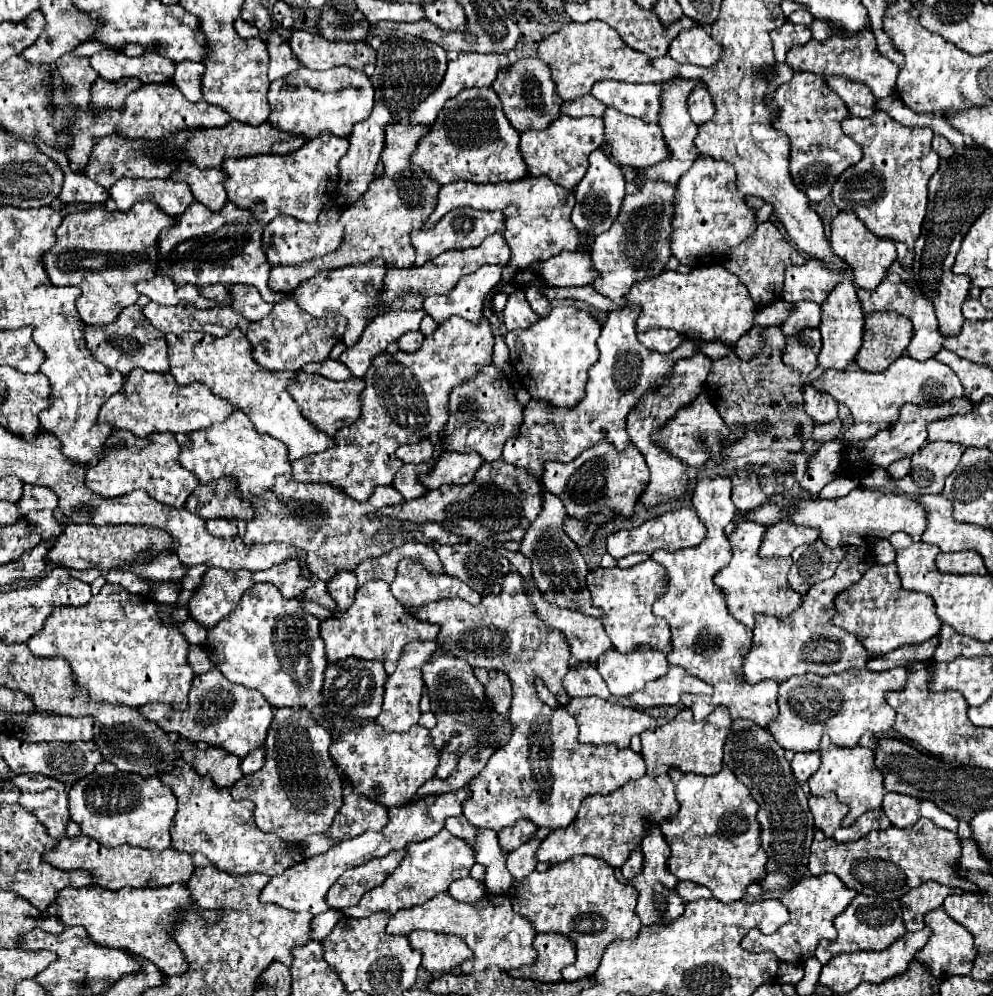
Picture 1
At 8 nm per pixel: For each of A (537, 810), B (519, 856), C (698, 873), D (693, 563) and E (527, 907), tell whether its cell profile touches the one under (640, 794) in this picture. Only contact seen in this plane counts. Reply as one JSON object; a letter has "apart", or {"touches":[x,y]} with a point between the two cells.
{"A":{"touches":[607,794]},"B":{"touches":[537,852]},"C":{"touches":[673,786]},"D":{"touches":[709,714]},"E":{"touches":[587,855]}}

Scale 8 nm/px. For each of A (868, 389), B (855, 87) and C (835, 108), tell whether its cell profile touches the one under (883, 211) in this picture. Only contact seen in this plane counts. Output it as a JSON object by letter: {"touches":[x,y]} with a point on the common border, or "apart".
{"A":"apart","B":{"touches":[865,116]},"C":{"touches":[854,142]}}

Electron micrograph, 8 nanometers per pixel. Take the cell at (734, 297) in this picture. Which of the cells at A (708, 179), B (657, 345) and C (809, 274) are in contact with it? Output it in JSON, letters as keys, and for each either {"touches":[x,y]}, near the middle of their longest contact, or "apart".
{"A":{"touches":[706,265]},"B":{"touches":[664,328]},"C":"apart"}

